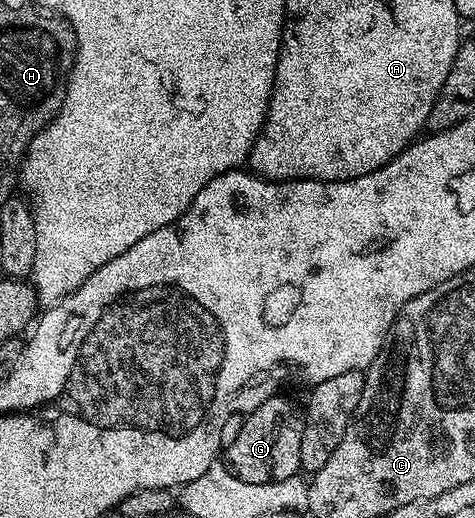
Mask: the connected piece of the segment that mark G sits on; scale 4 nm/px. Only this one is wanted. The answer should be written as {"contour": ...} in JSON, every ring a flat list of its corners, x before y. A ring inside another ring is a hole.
{"contour":[[271,396,263,400,243,420,239,433,230,437,225,448,225,463,241,482,268,484,285,482,285,478,300,475,301,434,304,413,291,400,283,396]]}

